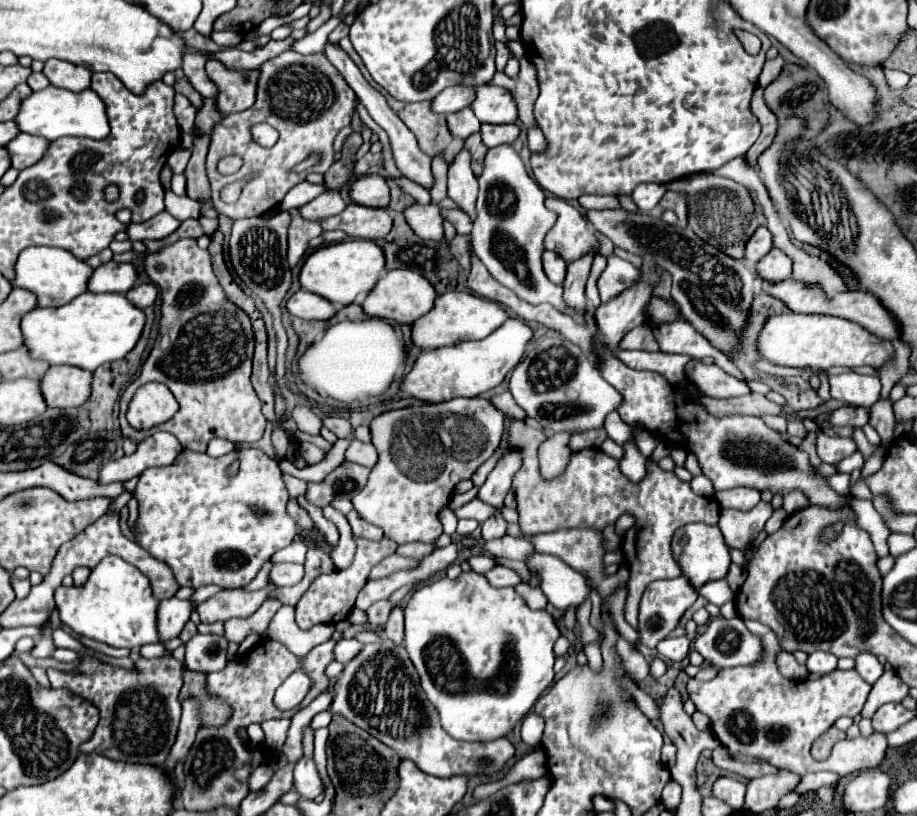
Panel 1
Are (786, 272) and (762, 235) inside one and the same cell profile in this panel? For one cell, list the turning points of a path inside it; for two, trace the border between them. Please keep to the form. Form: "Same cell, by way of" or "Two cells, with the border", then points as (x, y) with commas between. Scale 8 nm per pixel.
Two cells, with the border (754, 268), (756, 267), (756, 264), (758, 264), (758, 262), (760, 262), (760, 260), (773, 247)

